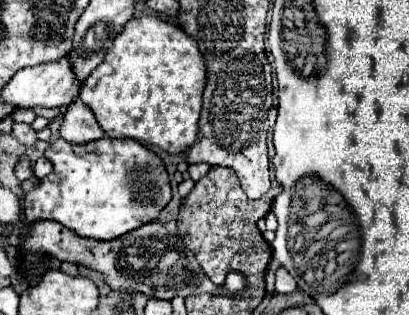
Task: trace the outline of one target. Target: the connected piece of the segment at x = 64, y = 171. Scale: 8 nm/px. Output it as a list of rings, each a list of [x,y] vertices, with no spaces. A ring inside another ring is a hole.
[[[101,138],[85,146],[55,140],[45,158],[51,160],[53,172],[41,184],[27,192],[25,216],[33,220],[57,220],[85,238],[113,240],[147,222],[153,222],[171,200],[169,176],[163,160],[131,138]],[[127,174],[151,192],[127,192]]]

